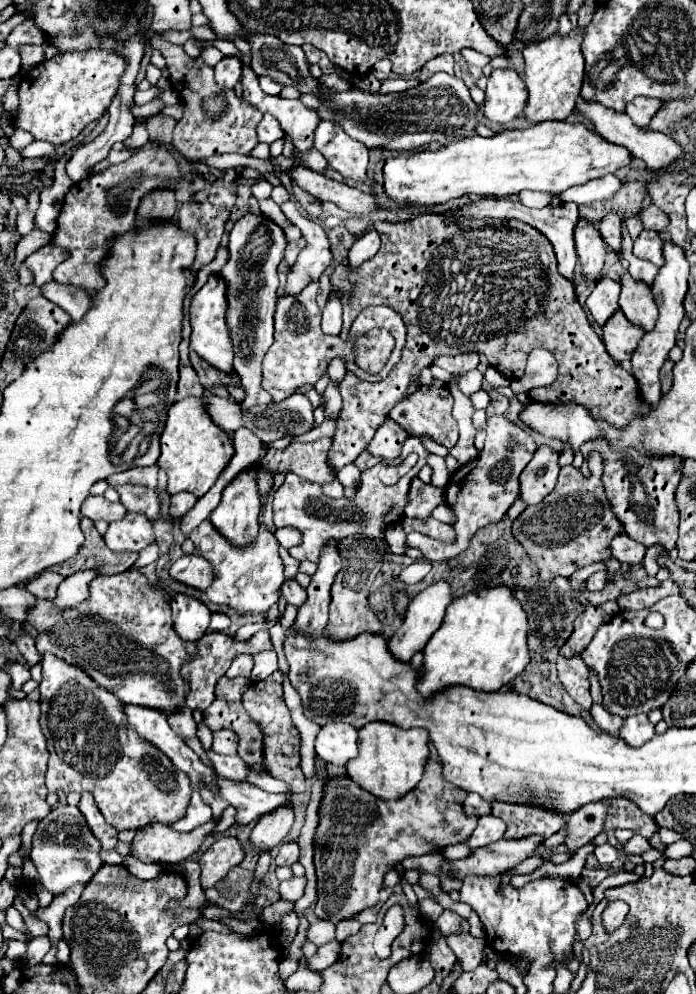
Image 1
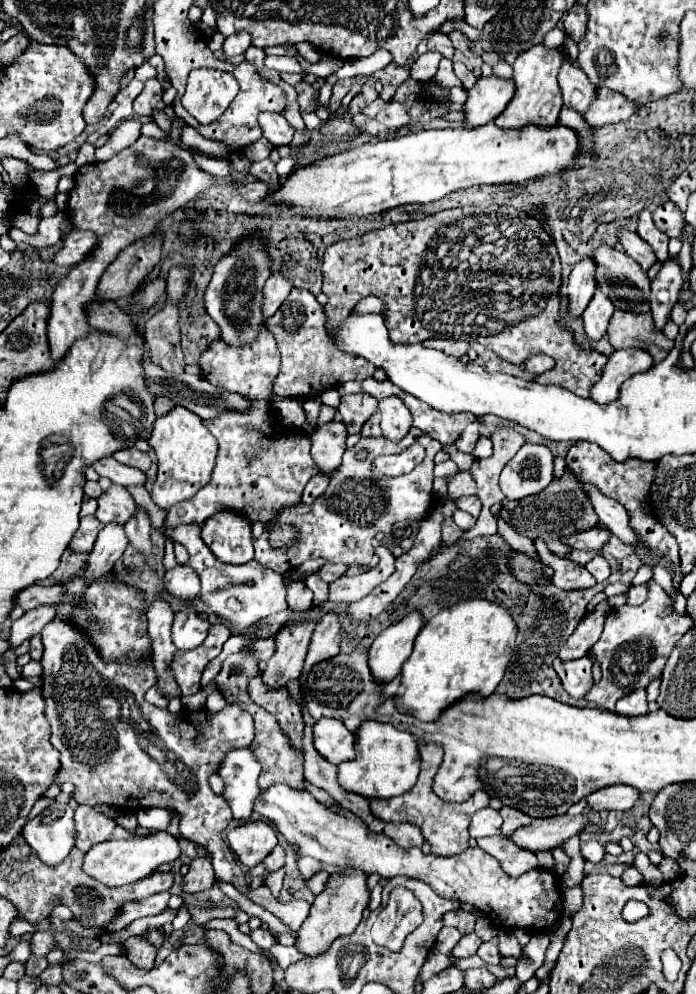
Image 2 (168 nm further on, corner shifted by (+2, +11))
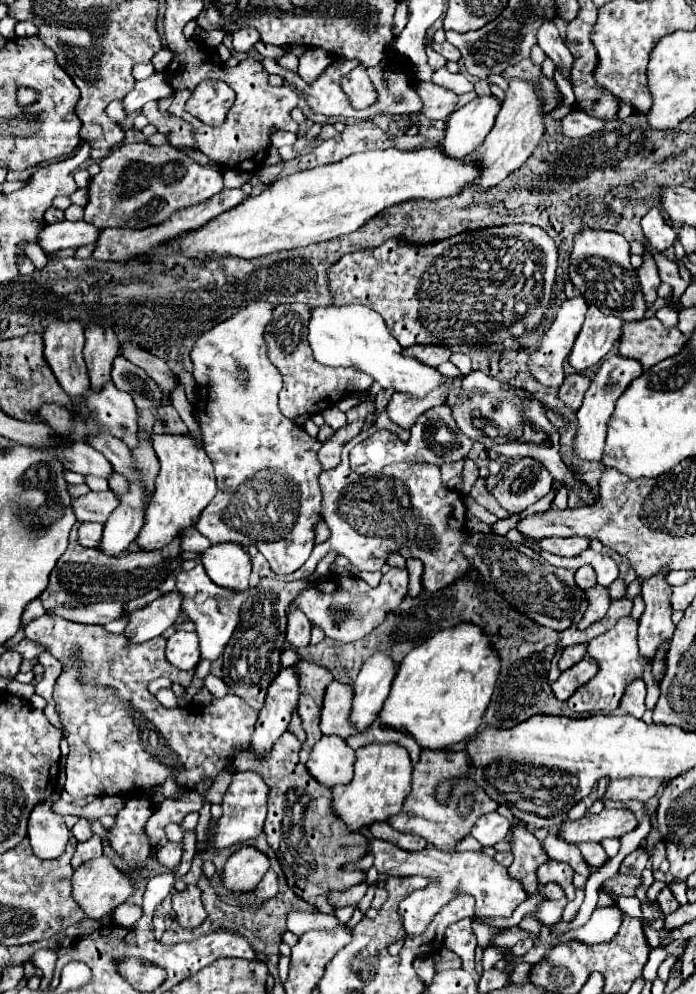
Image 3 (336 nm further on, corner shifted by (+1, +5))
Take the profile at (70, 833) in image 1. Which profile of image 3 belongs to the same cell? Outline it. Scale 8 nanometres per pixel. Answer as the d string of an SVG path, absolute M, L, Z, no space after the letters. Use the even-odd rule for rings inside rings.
M59 793L49 795L45 801L37 803L29 815L29 841L31 849L39 859L57 859L69 841L69 829L61 815L53 811L53 803Z

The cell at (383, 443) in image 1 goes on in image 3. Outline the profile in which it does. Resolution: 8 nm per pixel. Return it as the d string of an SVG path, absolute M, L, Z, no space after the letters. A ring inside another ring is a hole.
M447 379L445 389L435 389L431 393L427 393L423 399L413 399L407 393L395 393L387 405L387 415L393 419L393 423L401 425L401 427L411 427L411 423L415 423L415 419L431 409L433 405L443 405L447 401L447 387L451 385L451 379Z

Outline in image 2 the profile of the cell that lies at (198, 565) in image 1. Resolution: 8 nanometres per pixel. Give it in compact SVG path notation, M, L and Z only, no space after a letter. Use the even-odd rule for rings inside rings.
M176 565L174 569L166 571L164 587L168 593L172 593L176 597L194 599L200 593L198 573L194 573L194 569L190 569L190 565Z

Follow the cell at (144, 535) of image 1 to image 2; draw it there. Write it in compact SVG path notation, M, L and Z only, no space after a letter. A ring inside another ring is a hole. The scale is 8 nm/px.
M112 485L102 497L98 497L96 519L102 525L108 525L108 523L126 525L136 515L136 511L138 511L138 505L134 503L132 495L120 485Z

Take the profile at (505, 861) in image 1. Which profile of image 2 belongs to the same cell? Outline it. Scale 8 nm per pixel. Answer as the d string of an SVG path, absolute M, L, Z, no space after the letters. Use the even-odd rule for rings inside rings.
M584 815L570 817L546 817L546 819L532 819L530 825L516 829L510 835L510 841L514 841L520 849L538 853L538 851L548 851L554 845L574 837L580 833L580 829L588 823Z

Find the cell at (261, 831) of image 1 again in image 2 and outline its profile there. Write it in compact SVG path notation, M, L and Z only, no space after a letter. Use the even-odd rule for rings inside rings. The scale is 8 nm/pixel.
M246 821L228 833L228 845L246 867L258 865L274 847L276 831L268 821Z

